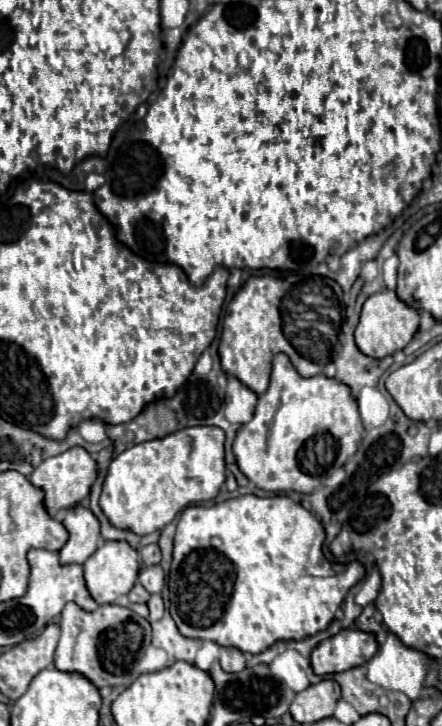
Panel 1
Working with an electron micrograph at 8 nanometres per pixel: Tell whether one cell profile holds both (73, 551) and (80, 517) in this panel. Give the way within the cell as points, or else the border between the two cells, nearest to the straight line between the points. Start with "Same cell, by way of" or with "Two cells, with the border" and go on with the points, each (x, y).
Same cell, by way of (82, 535)

